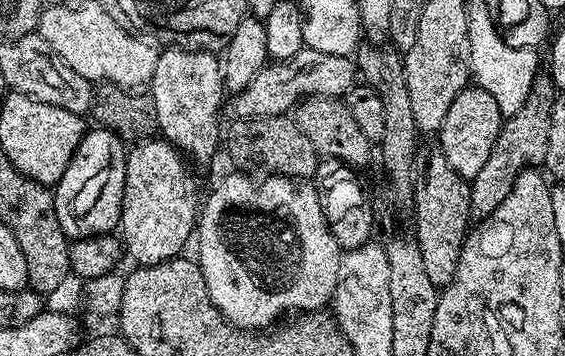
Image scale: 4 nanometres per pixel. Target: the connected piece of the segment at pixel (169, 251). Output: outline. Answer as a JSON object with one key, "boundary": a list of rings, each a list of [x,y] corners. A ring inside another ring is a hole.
{"boundary":[[[162,137],[144,139],[127,151],[125,165],[125,189],[123,190],[123,218],[121,220],[121,242],[128,256],[132,255],[136,264],[148,267],[161,261],[178,259],[184,254],[183,246],[192,242],[197,231],[197,220],[201,210],[199,187],[186,167],[184,156],[173,144]]]}

